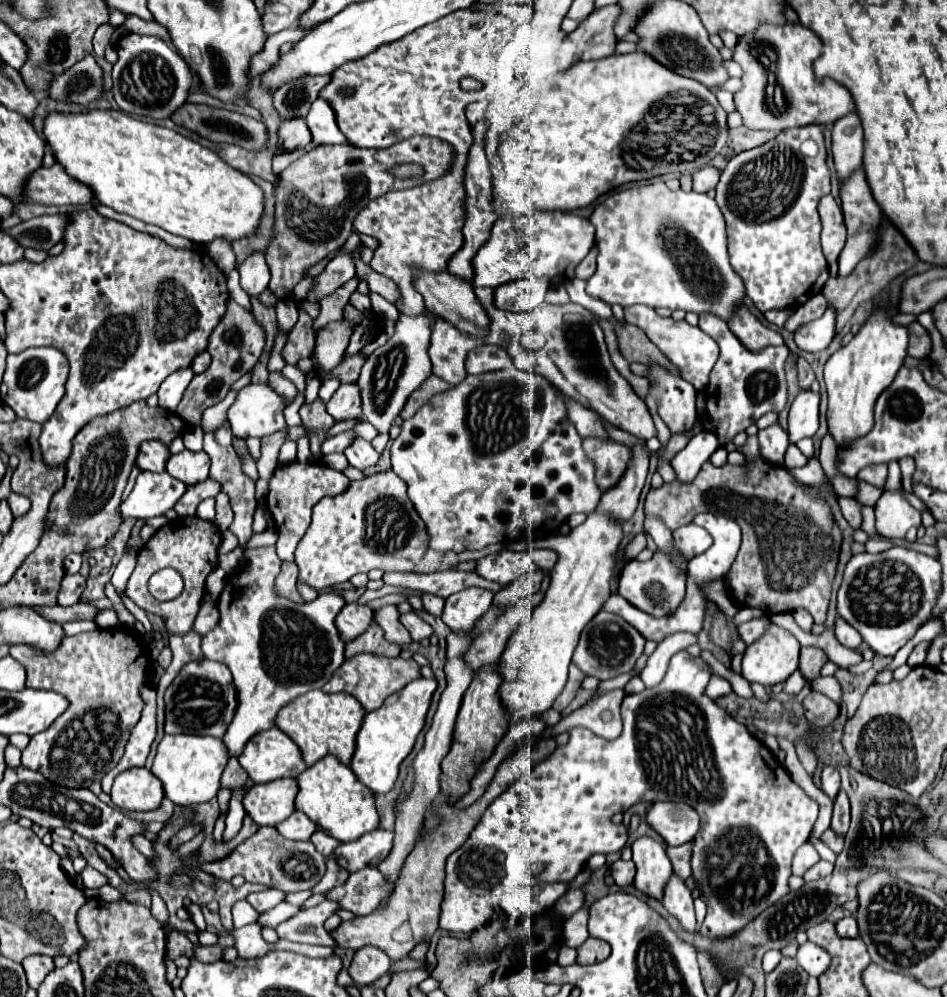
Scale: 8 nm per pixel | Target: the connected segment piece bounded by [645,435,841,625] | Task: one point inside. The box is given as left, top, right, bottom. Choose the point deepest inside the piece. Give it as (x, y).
(787, 560)

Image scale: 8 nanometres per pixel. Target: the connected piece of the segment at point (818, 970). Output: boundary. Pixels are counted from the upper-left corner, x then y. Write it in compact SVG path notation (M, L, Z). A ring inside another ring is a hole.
M807 941L805 945L799 947L795 959L809 975L815 975L815 977L819 977L829 965L829 955L825 955L823 949L811 941Z

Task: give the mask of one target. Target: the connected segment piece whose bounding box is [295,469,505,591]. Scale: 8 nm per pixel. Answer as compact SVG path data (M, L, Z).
M393 469L379 471L373 475L367 475L359 481L351 481L349 487L333 497L323 497L315 509L313 509L313 521L301 539L301 545L297 545L295 551L295 563L299 565L299 579L315 587L317 591L333 587L337 583L349 581L357 573L369 573L371 569L381 569L381 571L413 571L413 573L435 573L435 571L447 571L453 569L455 565L471 559L481 559L489 553L499 553L503 551L505 545L495 543L489 545L481 551L463 551L463 553L453 553L453 551L435 551L429 549L429 533L415 511L413 503L407 497L407 487L405 481L393 473Z

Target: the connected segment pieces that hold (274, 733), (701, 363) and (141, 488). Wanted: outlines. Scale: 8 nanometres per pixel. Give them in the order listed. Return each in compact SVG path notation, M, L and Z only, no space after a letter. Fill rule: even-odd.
M279 727L251 737L239 755L239 763L253 783L299 777L307 769L299 747Z
M645 305L627 307L625 309L625 321L643 329L647 333L647 337L661 349L661 353L679 369L679 373L685 381L689 381L697 389L703 389L707 385L709 373L711 373L711 369L719 357L719 347L707 333L701 333L699 327L693 327L687 321L673 321L671 317L663 319L655 313L655 309L645 307Z
M141 471L131 495L121 503L121 521L133 519L147 519L165 515L177 499L185 493L187 485L171 477L167 471L151 473Z

